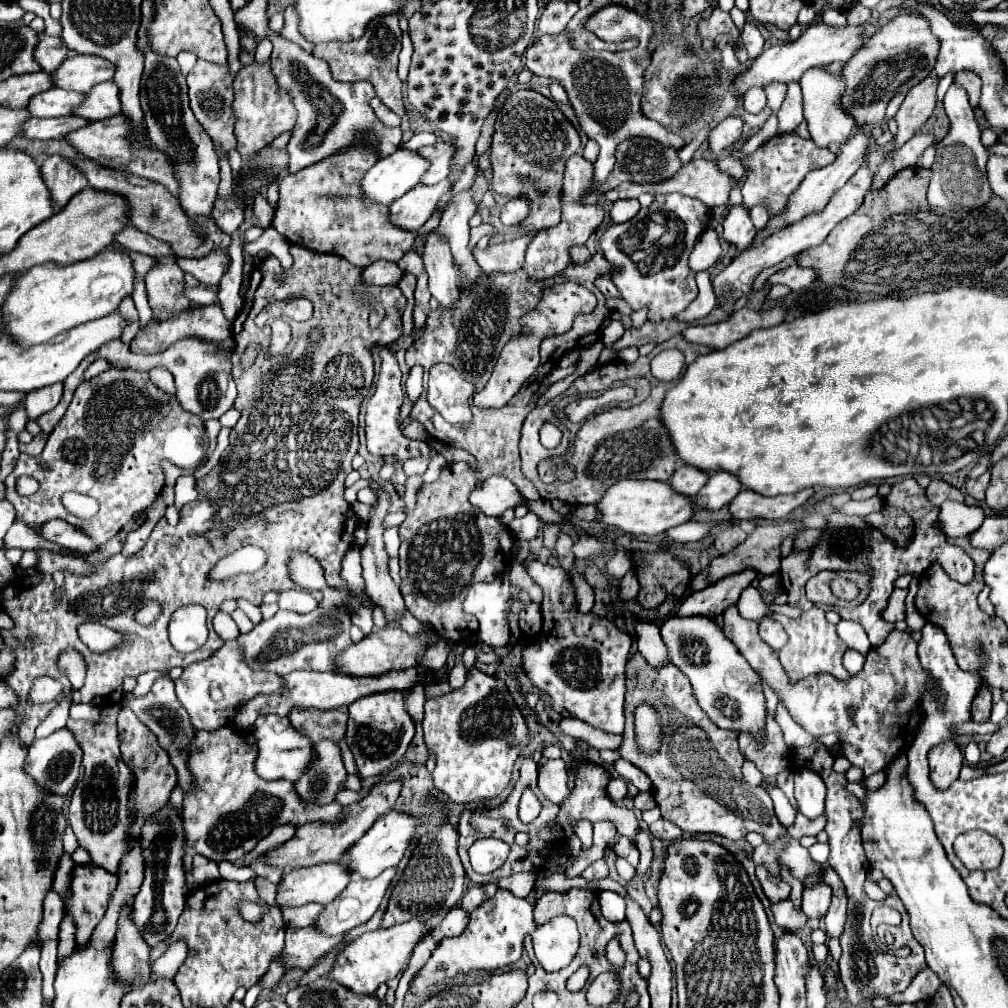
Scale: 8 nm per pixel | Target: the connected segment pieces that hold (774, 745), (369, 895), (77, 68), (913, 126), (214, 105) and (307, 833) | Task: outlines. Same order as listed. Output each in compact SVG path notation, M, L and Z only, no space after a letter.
M768 710L766 733L768 735L767 745L759 745L747 733L741 733L739 735L739 751L743 753L743 757L747 761L757 765L757 769L763 773L763 777L773 779L777 773L787 769L787 759L785 759L787 745L783 741L783 733L781 733L778 723Z
M395 867L385 869L385 871L383 871L379 877L375 877L375 879L355 877L355 879L347 885L347 889L345 889L331 905L327 905L327 907L323 909L323 913L319 915L319 921L317 921L317 929L323 931L323 933L327 933L327 935L343 935L343 933L351 931L353 927L367 923L367 921L373 917L373 913L379 909L379 905L381 905L385 893L387 893L387 889L389 889L393 877L395 877Z
M71 55L53 75L57 87L87 93L93 85L111 81L115 75L115 65L95 55Z
M931 73L925 81L915 85L903 105L899 107L895 121L897 121L897 135L895 135L895 149L901 149L931 117L935 109L935 87L939 77Z
M201 59L197 60L193 70L186 77L190 107L193 109L197 121L211 135L213 143L219 143L225 153L229 149L237 147L237 141L235 141L235 135L233 135L235 115L231 111L233 81L228 65L219 66Z
M401 777L373 785L361 801L355 801L355 803L343 807L343 811L339 813L339 819L335 819L335 821L313 821L313 823L299 827L295 837L291 841L287 841L287 845L281 845L281 847L273 849L271 853L267 853L269 863L277 865L277 867L285 867L285 869L299 869L299 867L311 867L311 865L317 865L317 863L325 863L325 861L339 861L343 857L343 853L347 853L347 849L351 849L351 845L355 841L359 841L359 837L363 837L363 833L367 833L367 829L383 813L393 809L401 789L403 789Z

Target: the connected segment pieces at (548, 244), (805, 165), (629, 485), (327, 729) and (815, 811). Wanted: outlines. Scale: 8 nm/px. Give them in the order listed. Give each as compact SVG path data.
M575 153L565 165L565 183L563 183L563 195L561 195L561 203L563 203L561 223L551 229L543 229L543 231L535 233L527 247L527 257L525 257L523 269L527 271L531 281L543 281L543 279L561 275L563 269L567 269L567 265L571 265L571 249L585 245L587 239L591 237L591 233L601 225L607 211L599 205L583 203L585 189L591 185L591 181L593 181L593 165L589 161L585 161L579 153Z
M795 131L775 135L749 157L743 157L741 151L733 151L733 155L743 161L745 169L751 169L751 173L745 179L743 189L741 189L743 207L751 209L755 205L767 205L767 211L771 213L771 217L775 217L775 213L783 213L783 205L787 205L787 197L791 197L791 193L795 193L795 189L799 187L799 181L803 181L803 177L809 171L821 169L821 167L833 163L837 157L829 149L821 149L813 141L801 139Z
M625 479L611 485L605 497L597 503L603 513L603 521L607 527L617 527L633 535L655 537L667 533L671 527L683 525L695 517L695 501L691 497L681 497L675 493L671 485L665 481L641 481L641 479Z
M339 707L333 711L291 709L289 721L299 733L311 737L313 741L321 741L321 739L337 741L345 735L347 707Z
M805 767L795 771L795 799L805 817L815 819L825 811L825 795L827 787L817 773Z

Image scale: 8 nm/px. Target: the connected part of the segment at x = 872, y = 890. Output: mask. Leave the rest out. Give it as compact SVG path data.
M867 879L865 881L865 893L871 897L871 899L875 899L875 901L885 901L885 893L881 891L881 887L875 883L875 881L871 881L871 879Z

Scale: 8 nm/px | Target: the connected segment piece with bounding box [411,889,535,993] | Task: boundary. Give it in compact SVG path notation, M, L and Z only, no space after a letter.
M499 889L497 895L483 905L479 905L471 915L471 921L463 935L455 939L445 939L423 965L419 975L413 979L411 991L423 991L425 987L439 983L445 977L455 977L457 973L467 973L471 969L495 971L515 963L521 957L523 939L535 931L533 903L529 899L513 897L509 891Z

